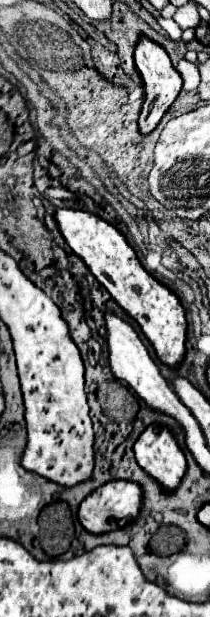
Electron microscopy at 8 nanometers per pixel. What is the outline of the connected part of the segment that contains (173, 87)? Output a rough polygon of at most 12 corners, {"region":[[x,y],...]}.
{"region":[[138,40],[134,62],[146,88],[140,132],[152,132],[182,90],[160,44]]}

